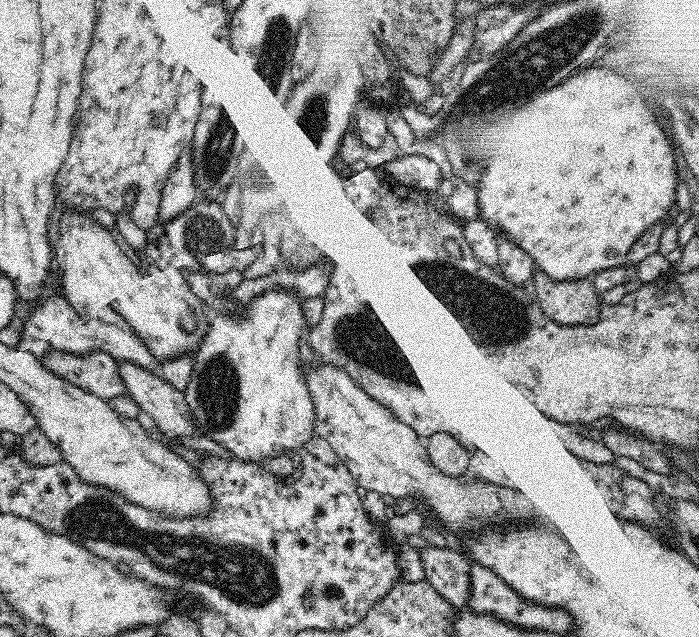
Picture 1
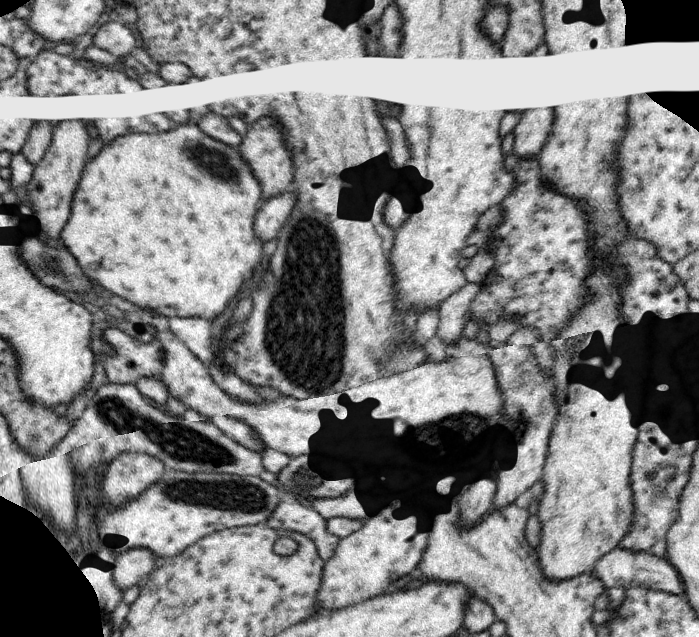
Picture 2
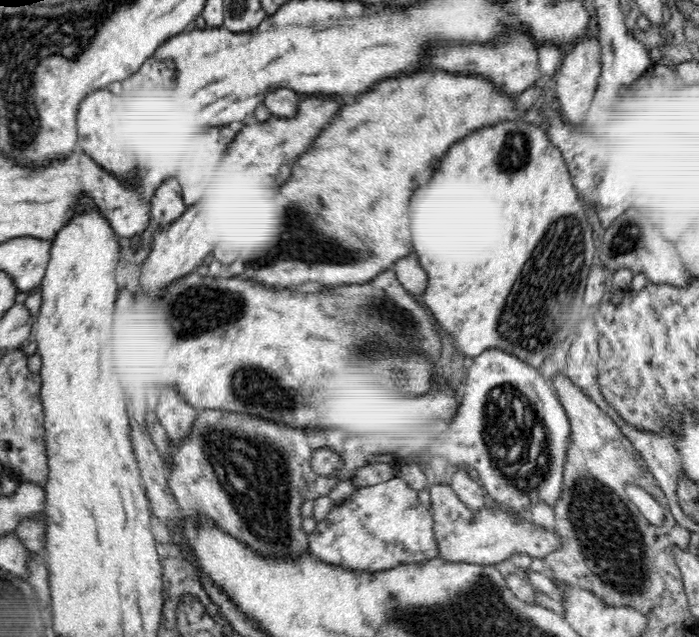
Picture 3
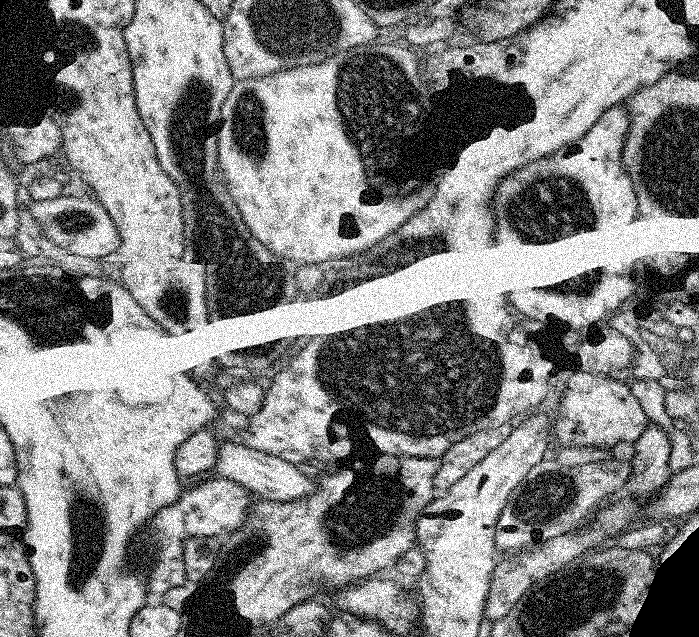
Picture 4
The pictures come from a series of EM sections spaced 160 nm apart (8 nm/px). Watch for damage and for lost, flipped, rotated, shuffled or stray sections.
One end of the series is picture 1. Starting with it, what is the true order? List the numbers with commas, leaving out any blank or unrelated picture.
1, 2, 3, 4

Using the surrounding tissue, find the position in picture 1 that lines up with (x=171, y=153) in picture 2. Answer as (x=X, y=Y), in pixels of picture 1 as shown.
(x=624, y=228)

